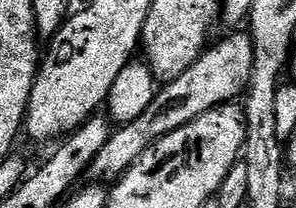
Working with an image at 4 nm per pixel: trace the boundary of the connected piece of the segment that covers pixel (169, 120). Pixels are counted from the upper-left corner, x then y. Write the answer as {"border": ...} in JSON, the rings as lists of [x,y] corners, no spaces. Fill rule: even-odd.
{"border":[[[231,32],[228,38],[204,50],[203,54],[177,80],[166,83],[156,93],[153,104],[145,108],[137,120],[120,125],[112,133],[109,144],[97,152],[89,171],[90,177],[99,184],[111,184],[122,178],[126,170],[140,158],[152,144],[169,132],[177,132],[185,124],[197,120],[205,112],[236,101],[235,97],[246,95],[251,85],[251,73],[255,67],[255,48],[250,33]]]}

